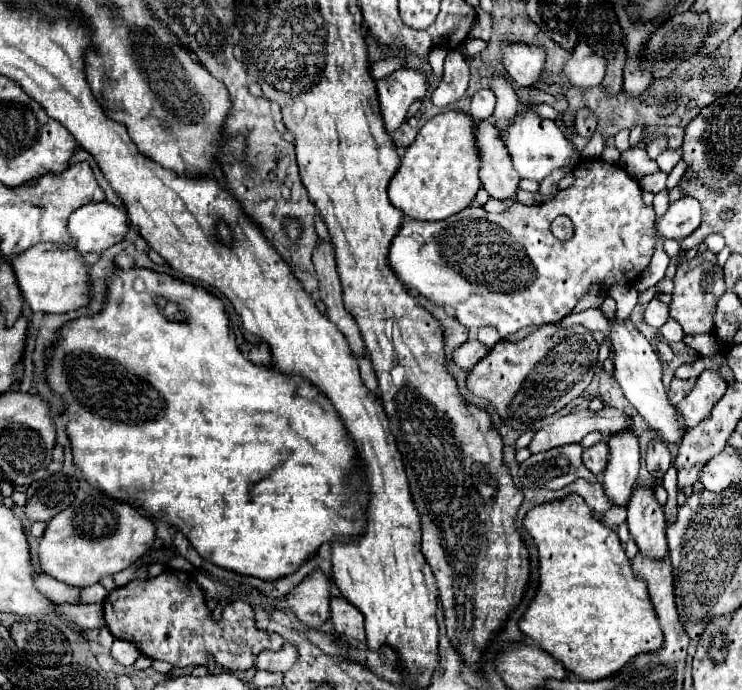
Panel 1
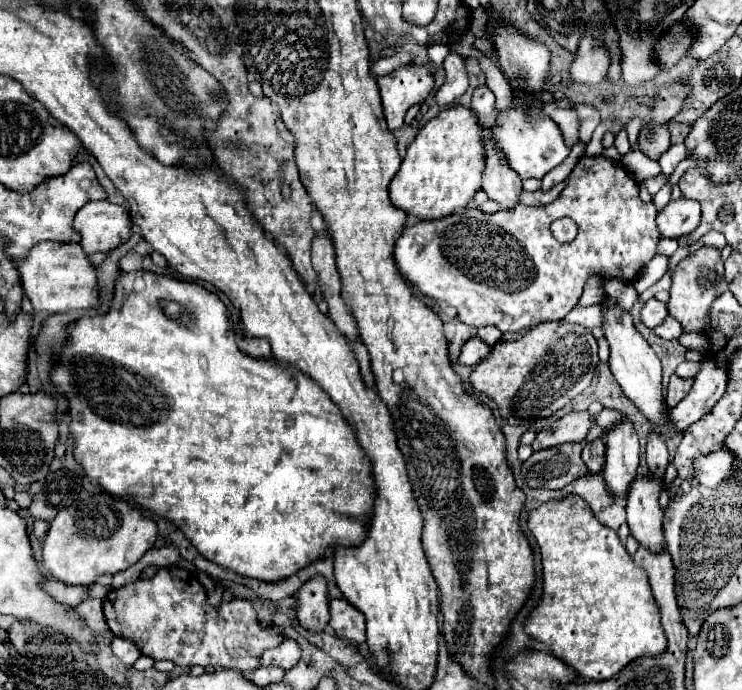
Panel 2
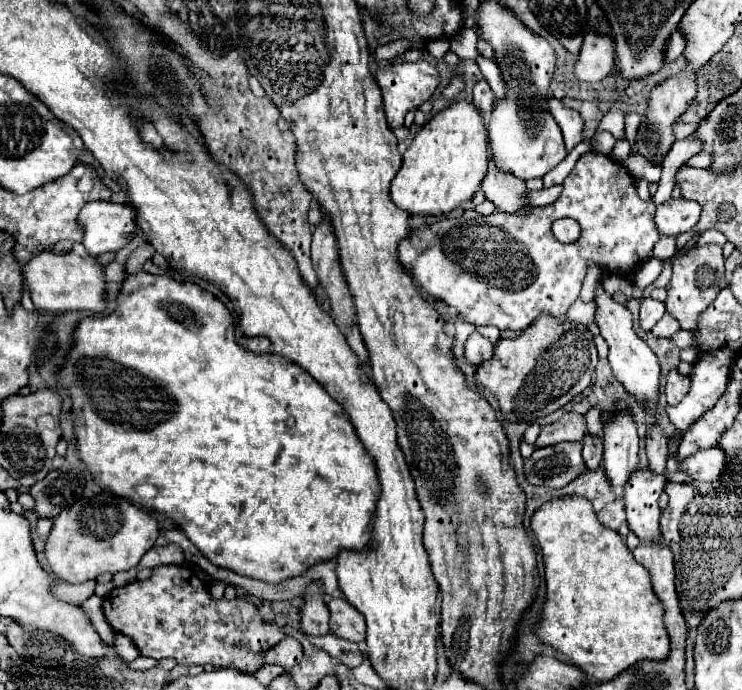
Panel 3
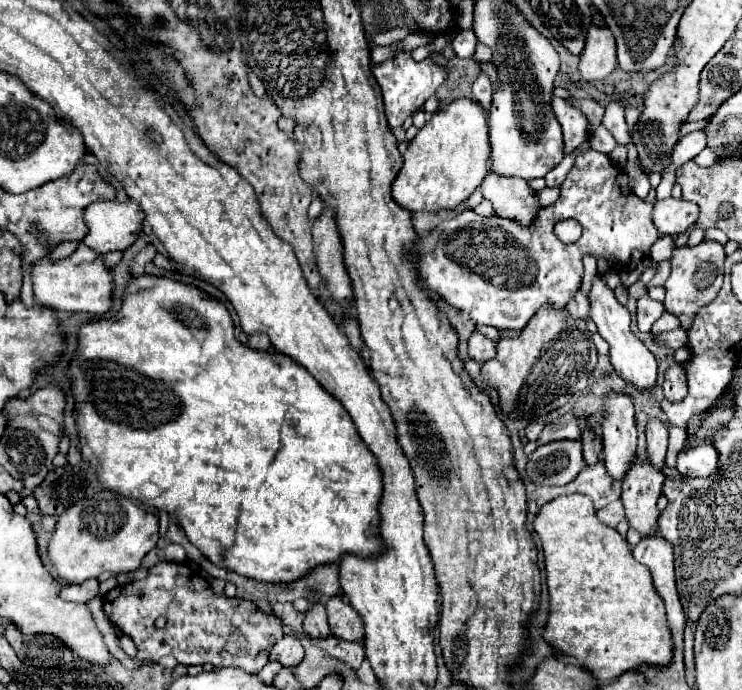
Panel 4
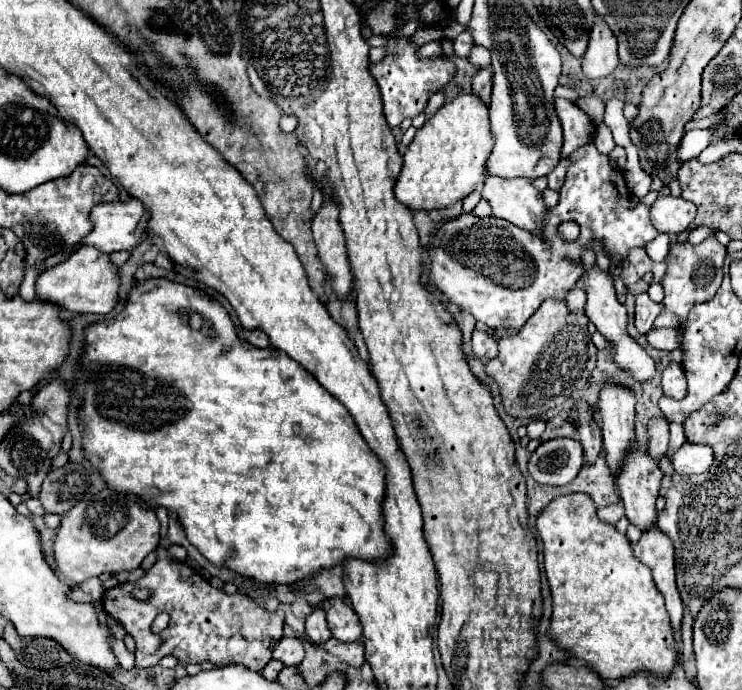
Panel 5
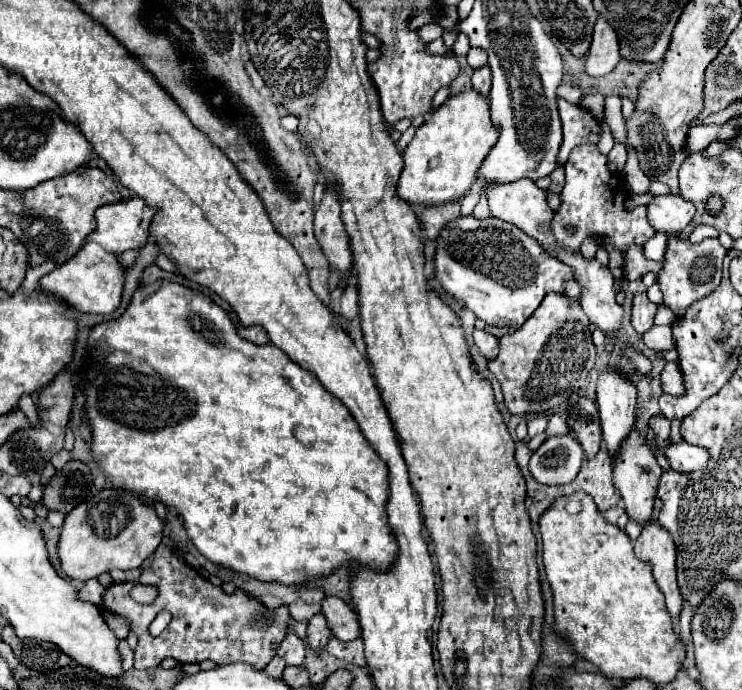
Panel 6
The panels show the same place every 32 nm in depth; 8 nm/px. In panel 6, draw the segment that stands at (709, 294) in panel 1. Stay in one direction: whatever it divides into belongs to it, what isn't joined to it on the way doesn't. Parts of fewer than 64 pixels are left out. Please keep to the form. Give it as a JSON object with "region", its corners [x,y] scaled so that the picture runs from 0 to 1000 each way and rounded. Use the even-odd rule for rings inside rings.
{"region":[[[900,342],[898,368],[892,377],[892,391],[887,397],[887,414],[895,426],[895,441],[911,455],[919,458],[922,446],[933,441],[933,435],[941,435],[943,429],[954,429],[965,412],[970,412],[973,403],[973,374],[978,371],[978,362],[965,345],[951,345],[941,354],[933,354],[930,348],[916,348],[914,342]]]}

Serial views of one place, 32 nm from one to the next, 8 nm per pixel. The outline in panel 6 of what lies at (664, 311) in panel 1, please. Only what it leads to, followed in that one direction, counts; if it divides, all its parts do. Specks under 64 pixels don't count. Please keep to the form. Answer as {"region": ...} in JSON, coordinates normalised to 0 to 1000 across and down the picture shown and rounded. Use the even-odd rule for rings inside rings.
{"region":[[[854,426],[852,435],[852,475],[857,481],[868,481],[881,472],[881,455],[884,455],[884,441],[873,435],[871,426]]]}

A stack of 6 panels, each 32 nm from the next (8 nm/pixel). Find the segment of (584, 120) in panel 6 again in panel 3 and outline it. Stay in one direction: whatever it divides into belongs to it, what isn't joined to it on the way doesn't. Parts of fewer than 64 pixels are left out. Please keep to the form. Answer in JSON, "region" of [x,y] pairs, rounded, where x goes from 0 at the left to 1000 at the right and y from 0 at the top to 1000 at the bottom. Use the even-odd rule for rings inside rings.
{"region":[[[744,142],[741,162],[744,162],[744,168],[749,171],[749,177],[755,180],[757,194],[760,194],[760,206],[763,206],[763,217],[768,220],[776,209],[784,206],[787,171],[784,171],[776,159],[760,154],[757,145],[752,145],[752,142]]]}

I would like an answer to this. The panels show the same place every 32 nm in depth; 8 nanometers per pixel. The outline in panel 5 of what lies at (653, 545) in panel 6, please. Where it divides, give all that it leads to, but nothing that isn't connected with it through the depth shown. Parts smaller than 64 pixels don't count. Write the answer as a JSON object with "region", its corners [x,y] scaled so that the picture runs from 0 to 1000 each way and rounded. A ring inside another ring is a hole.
{"region":[[[879,762],[879,765],[873,765],[873,771],[865,771],[863,783],[854,788],[854,806],[876,820],[881,843],[884,843],[887,855],[892,858],[892,864],[898,867],[898,884],[903,890],[908,919],[916,933],[919,930],[916,928],[916,901],[919,901],[922,875],[919,875],[914,852],[911,852],[906,783],[900,783],[900,777],[889,765]]]}

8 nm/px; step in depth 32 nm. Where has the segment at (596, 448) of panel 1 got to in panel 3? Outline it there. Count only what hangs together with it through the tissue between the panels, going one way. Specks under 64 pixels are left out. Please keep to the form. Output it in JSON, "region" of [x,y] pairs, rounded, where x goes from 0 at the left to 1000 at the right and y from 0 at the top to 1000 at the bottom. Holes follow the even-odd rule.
{"region":[[[790,626],[784,643],[787,643],[784,664],[787,664],[790,675],[792,675],[792,678],[806,678],[809,670],[811,670],[811,655],[814,655],[814,649],[811,649],[811,635],[795,632],[795,629]]]}

